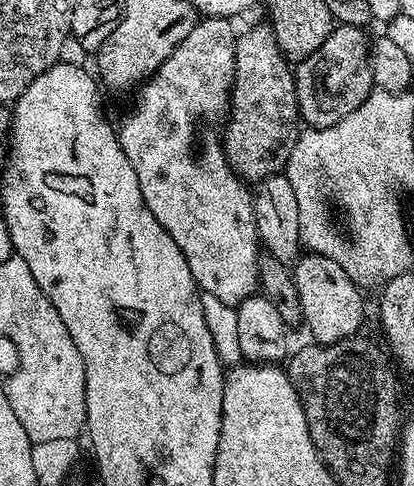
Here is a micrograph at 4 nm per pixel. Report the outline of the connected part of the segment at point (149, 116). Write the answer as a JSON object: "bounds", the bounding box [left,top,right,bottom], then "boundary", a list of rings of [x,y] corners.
{"bounds":[117,17,261,307],"boundary":[[[203,17],[196,22],[195,28],[189,33],[189,37],[185,37],[185,41],[181,41],[181,45],[177,45],[177,49],[173,49],[173,53],[169,53],[169,57],[157,70],[155,74],[147,80],[146,83],[142,84],[138,88],[137,94],[139,94],[139,100],[135,103],[135,108],[131,111],[131,116],[124,121],[123,124],[118,124],[117,134],[119,136],[119,144],[121,149],[125,149],[125,157],[129,157],[129,165],[133,165],[133,173],[137,173],[137,181],[141,185],[141,197],[145,197],[145,205],[149,205],[149,213],[153,213],[153,217],[157,217],[157,221],[161,221],[161,225],[165,229],[165,233],[169,233],[169,237],[173,237],[173,241],[177,241],[177,249],[181,249],[181,253],[185,253],[185,261],[189,261],[189,273],[193,273],[195,278],[195,284],[199,287],[200,292],[205,295],[212,295],[217,297],[217,301],[221,301],[225,305],[230,307],[238,307],[241,301],[245,301],[249,296],[256,294],[259,291],[259,274],[257,273],[257,261],[259,260],[261,254],[261,247],[259,241],[259,234],[255,228],[255,201],[253,198],[253,191],[250,186],[244,180],[240,179],[238,175],[235,174],[235,170],[229,165],[227,160],[227,155],[223,151],[223,141],[221,138],[220,128],[217,126],[215,128],[215,123],[222,124],[226,120],[229,114],[229,92],[231,90],[231,80],[235,78],[235,41],[237,38],[237,31],[234,31],[230,27],[228,20],[223,17]]]}

